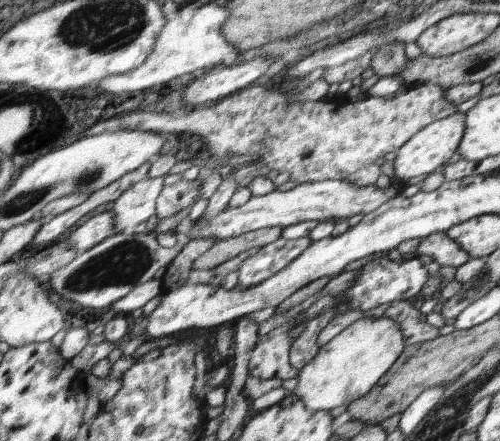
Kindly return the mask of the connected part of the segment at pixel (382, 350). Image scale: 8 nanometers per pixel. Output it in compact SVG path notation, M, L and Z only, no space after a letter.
M368 318L352 323L329 343L320 346L312 364L307 364L298 374L298 386L293 392L302 397L312 412L331 410L350 404L374 390L376 382L386 374L404 350L400 325L388 318Z

